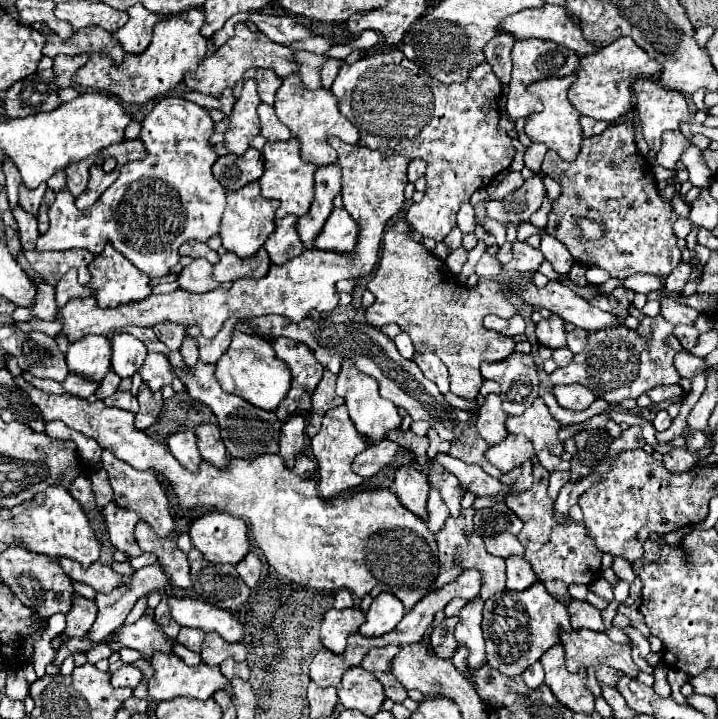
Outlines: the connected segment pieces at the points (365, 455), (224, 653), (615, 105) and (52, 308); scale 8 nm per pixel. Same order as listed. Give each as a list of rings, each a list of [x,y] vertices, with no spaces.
[[[383,438],[383,442],[379,442],[379,446],[369,446],[367,450],[363,450],[361,454],[355,456],[353,462],[353,470],[363,476],[363,478],[371,478],[375,476],[383,466],[387,466],[391,462],[391,458],[395,456],[399,446],[395,446],[395,442]]]
[[[209,632],[203,642],[201,660],[205,664],[219,666],[225,658],[235,658],[237,662],[243,662],[247,658],[247,646],[243,642],[223,642],[219,634]]]
[[[623,36],[609,46],[601,48],[597,54],[583,56],[577,68],[577,82],[569,88],[571,104],[583,114],[595,120],[615,122],[631,110],[631,86],[637,78],[653,78],[659,74],[659,64],[649,58],[649,54],[639,48],[629,36]]]
[[[37,282],[37,304],[33,308],[33,316],[39,316],[43,320],[53,320],[57,314],[57,304],[55,304],[55,288]]]

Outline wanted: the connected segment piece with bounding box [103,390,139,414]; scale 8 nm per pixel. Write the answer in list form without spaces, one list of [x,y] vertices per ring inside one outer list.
[[[115,392],[113,396],[105,398],[103,400],[107,406],[117,406],[117,408],[123,408],[123,410],[129,410],[129,412],[137,412],[139,410],[139,404],[137,404],[137,398],[131,394],[131,392]]]

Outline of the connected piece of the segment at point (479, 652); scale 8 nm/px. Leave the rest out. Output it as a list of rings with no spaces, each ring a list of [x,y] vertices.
[[[473,598],[461,608],[459,624],[455,626],[455,640],[465,644],[469,650],[469,666],[479,668],[485,664],[485,642],[481,632],[481,610],[483,610],[483,598]]]

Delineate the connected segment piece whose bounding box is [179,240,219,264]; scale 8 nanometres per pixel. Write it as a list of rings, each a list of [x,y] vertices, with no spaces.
[[[185,242],[181,248],[179,248],[179,254],[181,256],[191,256],[191,258],[205,258],[209,260],[211,264],[215,264],[219,260],[219,254],[215,250],[211,250],[205,242]]]

